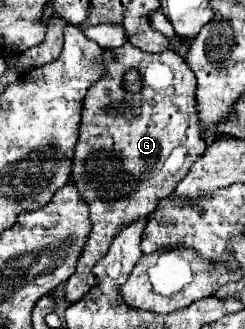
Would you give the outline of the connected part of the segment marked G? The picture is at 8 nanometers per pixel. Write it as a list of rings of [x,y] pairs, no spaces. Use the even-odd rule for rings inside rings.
[[[127,41],[123,47],[107,49],[103,53],[103,63],[109,73],[99,79],[85,97],[83,123],[71,171],[71,183],[81,191],[91,209],[93,231],[83,249],[75,275],[71,275],[65,283],[65,299],[69,303],[77,303],[79,299],[83,299],[83,295],[89,293],[89,289],[97,285],[93,267],[109,251],[111,239],[123,227],[139,221],[141,217],[149,217],[155,211],[159,199],[175,191],[177,183],[187,175],[191,163],[199,159],[199,155],[203,155],[203,151],[207,149],[205,139],[199,135],[199,113],[195,111],[197,83],[185,59],[181,59],[175,51],[163,51],[159,55],[145,53]],[[131,67],[139,69],[141,73],[142,86],[139,93],[129,93],[123,89],[123,75]]]

